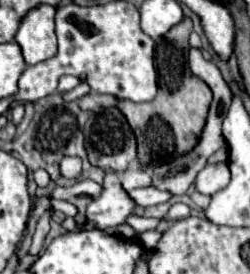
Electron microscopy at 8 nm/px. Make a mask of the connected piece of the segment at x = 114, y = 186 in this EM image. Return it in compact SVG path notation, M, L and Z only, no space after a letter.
M107 171L105 177L105 189L97 199L93 199L87 207L87 221L93 223L99 229L119 227L125 223L125 219L133 213L135 203L129 199L129 195L121 189L119 173Z

